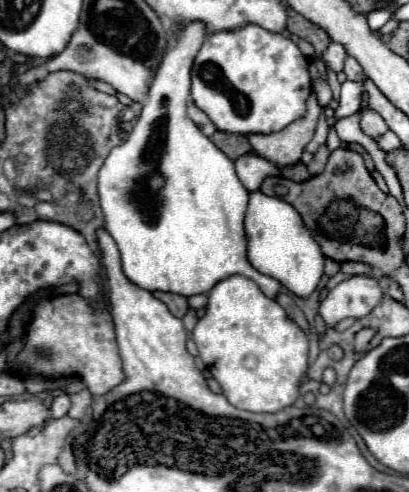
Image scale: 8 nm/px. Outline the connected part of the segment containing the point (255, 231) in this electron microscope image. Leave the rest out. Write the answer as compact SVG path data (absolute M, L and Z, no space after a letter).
M262 191L250 193L244 227L248 235L248 259L260 273L278 279L298 297L308 297L316 289L324 273L324 255L310 231L302 225L300 213L290 203L268 197Z

